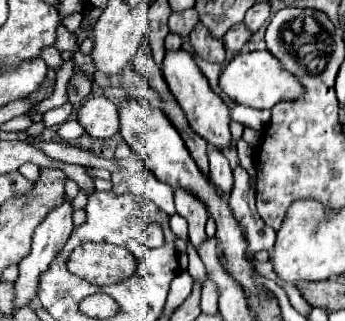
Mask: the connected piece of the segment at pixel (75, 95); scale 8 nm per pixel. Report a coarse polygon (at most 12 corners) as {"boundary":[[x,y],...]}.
{"boundary":[[72,76],[70,102],[80,104],[92,90],[92,80]]}

